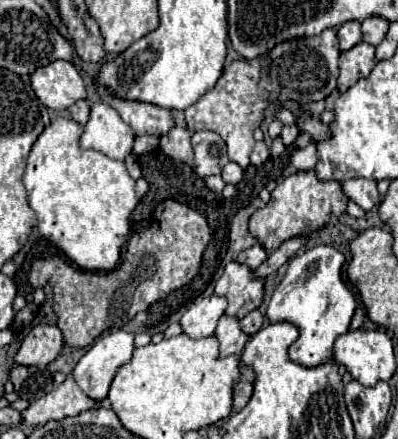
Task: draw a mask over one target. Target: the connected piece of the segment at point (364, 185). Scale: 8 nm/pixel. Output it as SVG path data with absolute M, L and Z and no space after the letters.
M350 179L342 183L342 191L346 193L348 199L358 203L364 211L372 209L374 205L380 203L380 195L376 189L376 181L372 179Z

